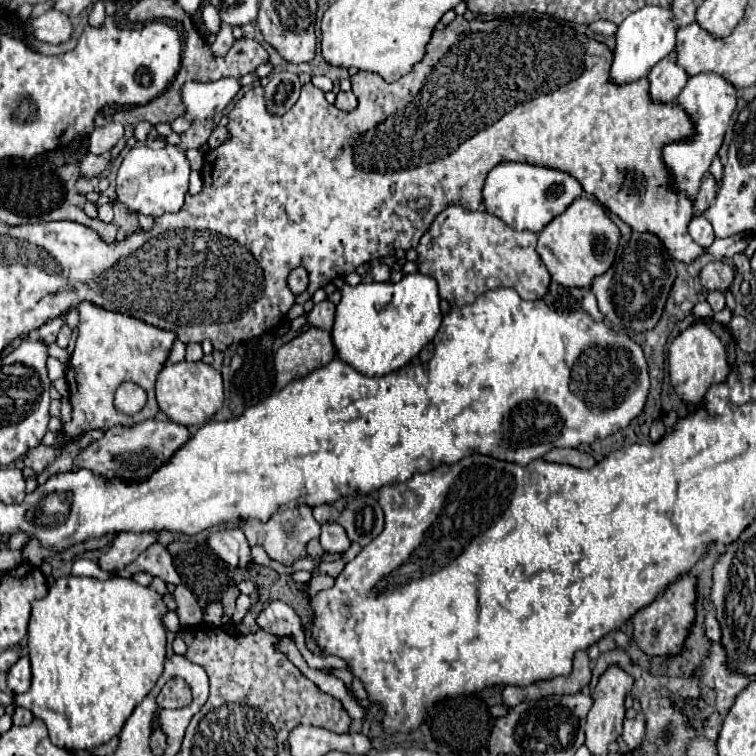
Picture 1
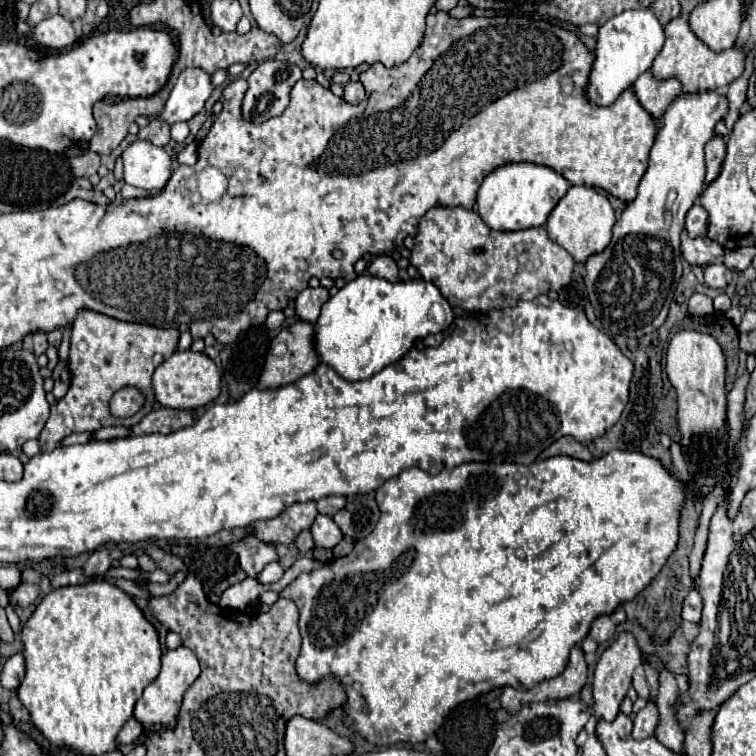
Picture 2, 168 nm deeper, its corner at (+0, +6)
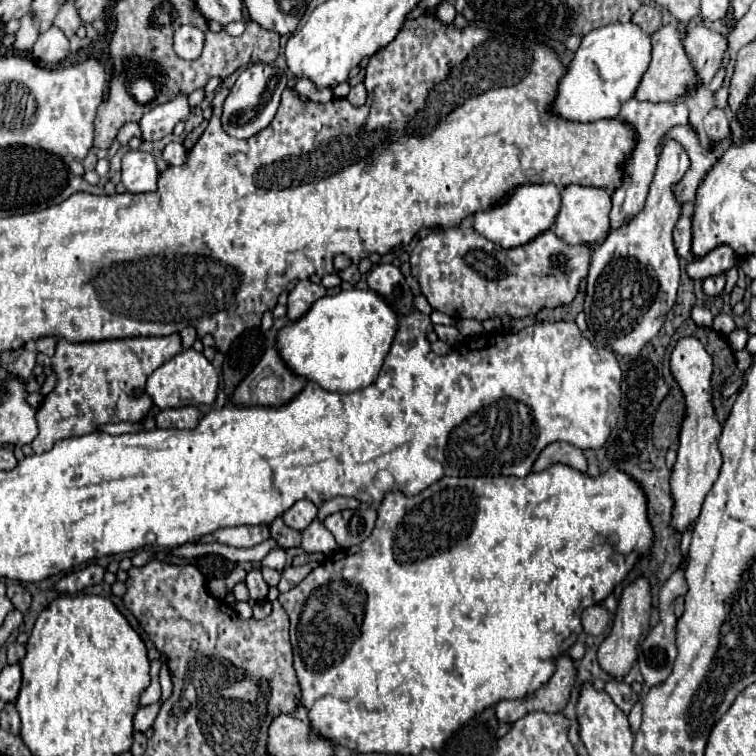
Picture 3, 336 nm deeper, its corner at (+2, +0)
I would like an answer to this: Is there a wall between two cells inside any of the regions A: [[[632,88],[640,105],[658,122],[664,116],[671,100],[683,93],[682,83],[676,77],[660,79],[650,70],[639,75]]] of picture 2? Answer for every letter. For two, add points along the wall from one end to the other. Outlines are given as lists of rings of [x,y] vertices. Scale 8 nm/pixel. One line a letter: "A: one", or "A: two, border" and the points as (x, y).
A: one

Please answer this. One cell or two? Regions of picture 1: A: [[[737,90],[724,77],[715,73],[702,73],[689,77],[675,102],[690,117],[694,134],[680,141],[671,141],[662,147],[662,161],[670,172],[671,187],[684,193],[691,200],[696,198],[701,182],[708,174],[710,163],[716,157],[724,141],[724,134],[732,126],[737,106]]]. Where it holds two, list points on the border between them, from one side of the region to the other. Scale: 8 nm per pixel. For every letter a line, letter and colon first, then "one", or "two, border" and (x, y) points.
A: one

